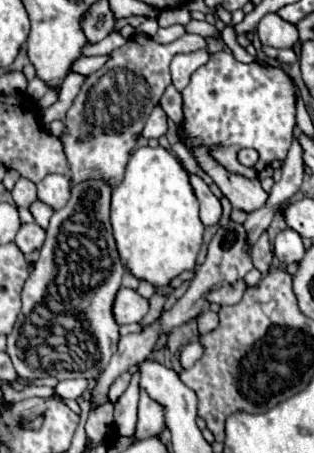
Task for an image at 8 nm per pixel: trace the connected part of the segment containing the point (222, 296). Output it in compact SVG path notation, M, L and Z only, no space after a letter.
M239 279L239 281L235 281L235 283L231 283L231 285L225 285L225 287L221 287L221 289L211 291L211 293L207 295L207 301L209 301L209 303L219 303L219 305L235 305L235 303L239 303L239 299L243 297L245 289L247 289L247 283L245 283L243 279Z

